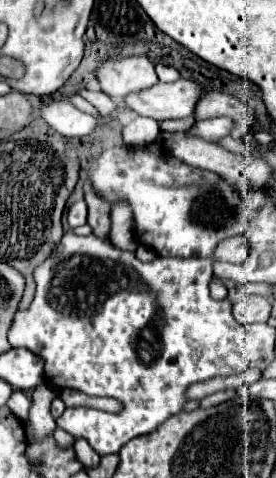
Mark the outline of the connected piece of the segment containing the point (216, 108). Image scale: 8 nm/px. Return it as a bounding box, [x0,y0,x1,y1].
[194,91,256,139]

